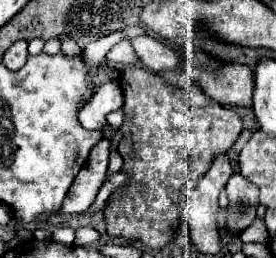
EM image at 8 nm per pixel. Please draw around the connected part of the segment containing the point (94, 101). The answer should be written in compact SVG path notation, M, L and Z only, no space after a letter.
M118 81L104 83L92 99L80 109L78 121L84 129L102 129L106 125L106 115L122 107L122 87Z

